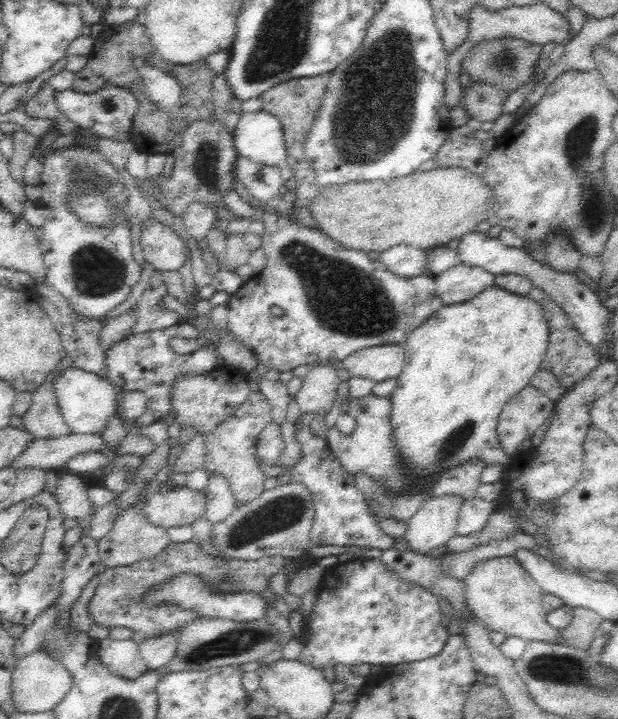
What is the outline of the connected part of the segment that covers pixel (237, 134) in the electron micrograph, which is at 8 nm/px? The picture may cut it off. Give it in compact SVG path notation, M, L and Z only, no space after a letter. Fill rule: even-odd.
M266 111L242 112L232 132L238 156L266 165L286 162L286 143L282 123Z

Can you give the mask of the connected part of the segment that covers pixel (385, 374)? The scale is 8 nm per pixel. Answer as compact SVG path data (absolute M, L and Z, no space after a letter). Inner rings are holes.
M398 343L366 347L341 360L342 368L347 370L351 377L364 377L380 382L397 377L402 372L406 360L406 355L404 354L404 346Z

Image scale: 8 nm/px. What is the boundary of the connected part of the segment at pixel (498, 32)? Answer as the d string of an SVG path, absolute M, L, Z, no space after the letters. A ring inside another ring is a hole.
M538 2L532 6L512 6L501 8L499 11L493 11L482 5L476 5L468 11L468 34L463 43L448 53L448 76L445 78L444 100L449 110L462 106L463 89L458 82L458 67L468 51L486 40L502 40L502 38L516 38L530 44L543 45L552 41L556 44L566 40L568 36L568 21L566 16L554 12L546 3Z

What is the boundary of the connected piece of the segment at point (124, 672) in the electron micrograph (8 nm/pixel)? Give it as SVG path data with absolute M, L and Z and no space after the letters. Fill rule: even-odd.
M107 637L97 641L98 661L109 672L134 680L149 668L140 655L140 645L138 637L130 640L111 640Z

